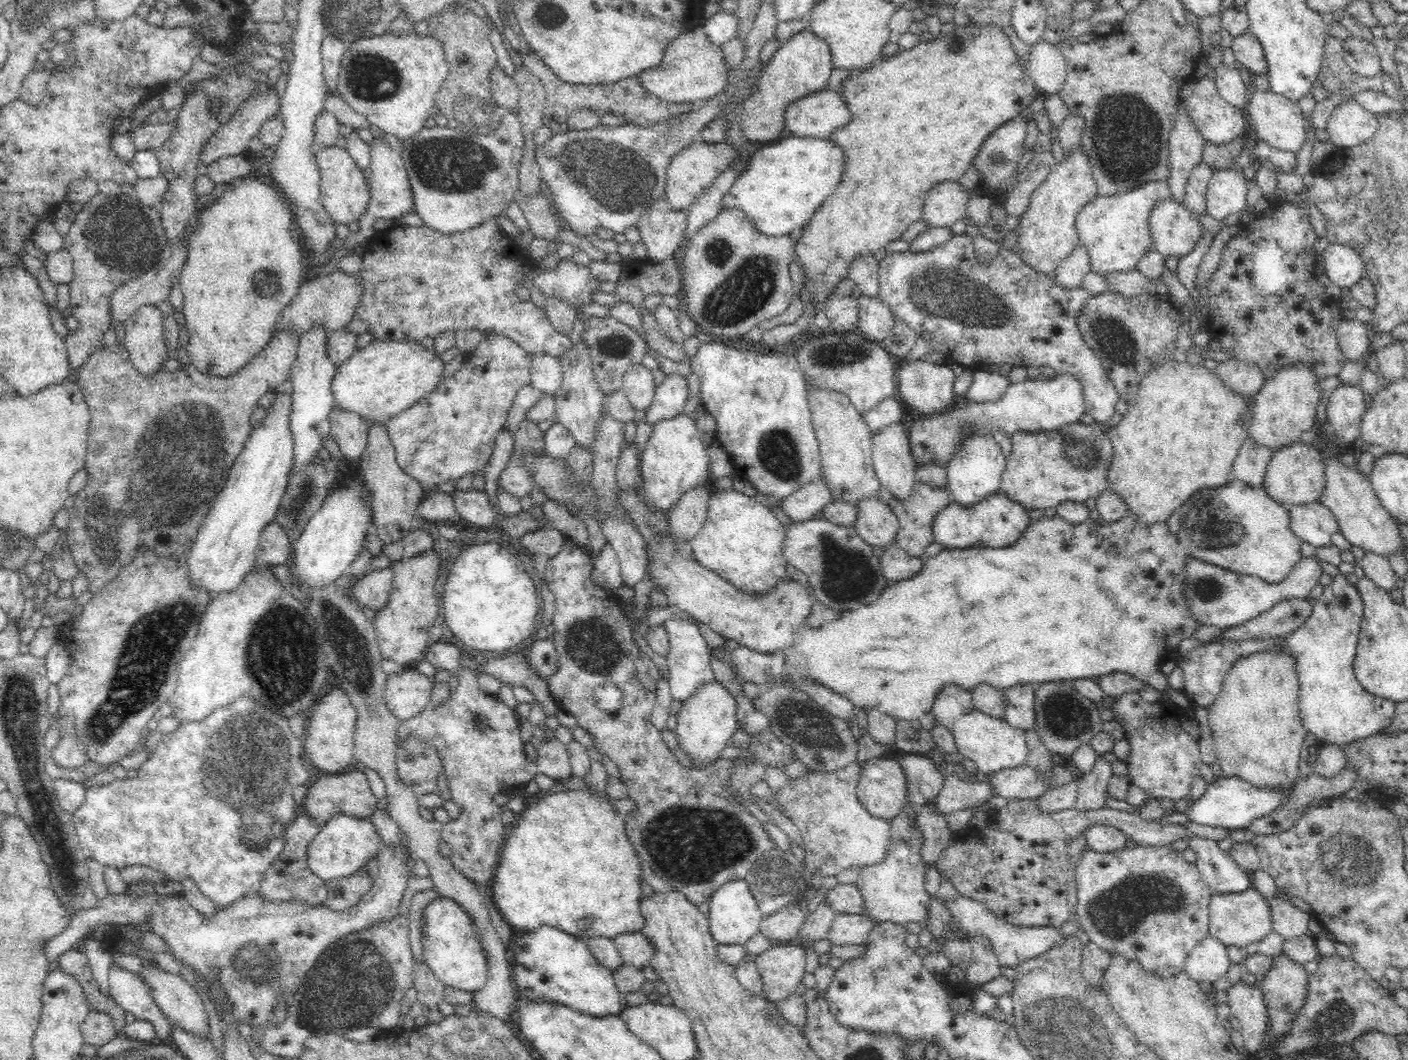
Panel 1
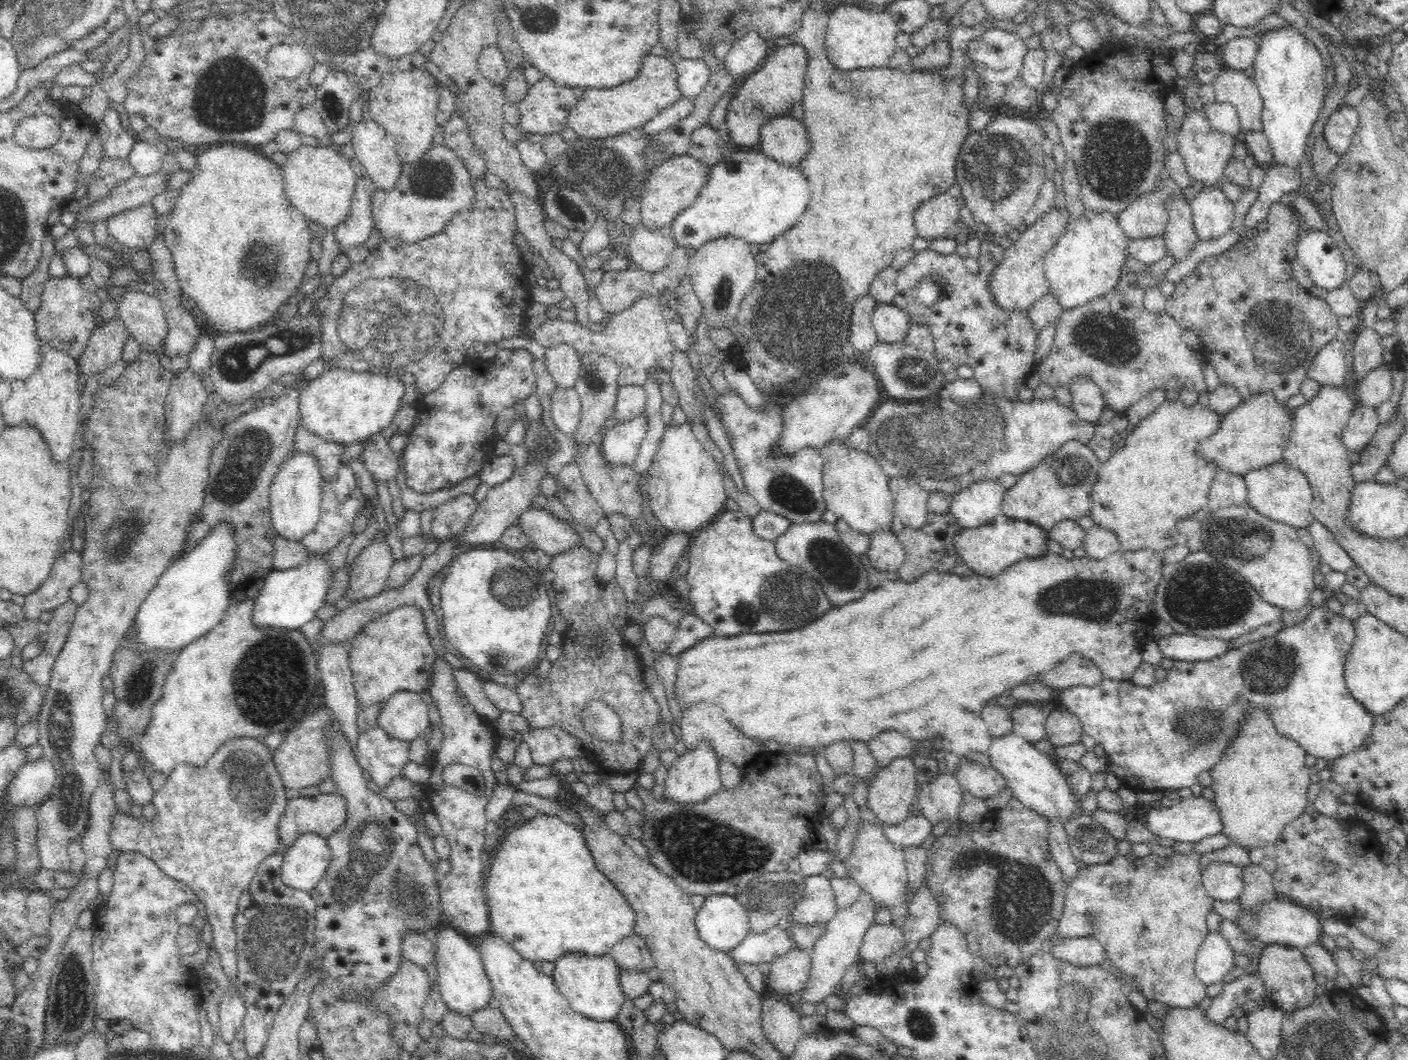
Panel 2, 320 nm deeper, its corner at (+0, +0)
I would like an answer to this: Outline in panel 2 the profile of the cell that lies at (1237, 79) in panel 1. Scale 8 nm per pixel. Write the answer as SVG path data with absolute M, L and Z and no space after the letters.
M1214 101L1204 104L1202 109L1210 121L1212 130L1231 134L1236 137L1236 140L1241 139L1243 130L1239 121L1239 114L1233 104Z

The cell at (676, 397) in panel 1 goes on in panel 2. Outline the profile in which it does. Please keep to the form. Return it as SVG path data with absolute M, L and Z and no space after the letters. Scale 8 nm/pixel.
M646 412L629 422L618 423L607 430L602 440L602 457L610 465L634 465L638 450L648 430Z

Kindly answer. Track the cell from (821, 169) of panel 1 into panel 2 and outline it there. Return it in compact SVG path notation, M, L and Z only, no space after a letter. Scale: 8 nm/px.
M731 151L723 159L711 167L710 176L696 197L694 204L674 218L671 231L676 247L685 247L689 252L700 248L702 244L716 240L720 236L737 236L749 244L771 243L777 236L790 230L800 216L806 212L810 198L808 180L802 176L799 165L780 164L759 152Z

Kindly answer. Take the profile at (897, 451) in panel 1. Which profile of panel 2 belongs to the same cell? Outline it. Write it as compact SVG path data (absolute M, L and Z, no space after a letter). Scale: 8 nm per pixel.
M895 476L889 478L889 490L893 499L893 514L904 526L922 528L928 514L929 493L913 479Z

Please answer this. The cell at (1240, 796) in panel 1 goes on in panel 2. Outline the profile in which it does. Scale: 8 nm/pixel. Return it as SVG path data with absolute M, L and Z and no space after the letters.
M1193 795L1187 799L1175 799L1170 807L1155 805L1146 814L1146 826L1156 838L1170 838L1170 840L1198 842L1207 836L1214 836L1222 830L1222 821L1219 810L1214 801Z

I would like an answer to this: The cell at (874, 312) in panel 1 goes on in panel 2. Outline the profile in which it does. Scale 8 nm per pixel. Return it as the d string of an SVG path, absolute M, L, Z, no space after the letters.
M877 303L872 316L872 324L877 334L877 340L885 343L901 342L908 334L910 315L898 308L894 303Z

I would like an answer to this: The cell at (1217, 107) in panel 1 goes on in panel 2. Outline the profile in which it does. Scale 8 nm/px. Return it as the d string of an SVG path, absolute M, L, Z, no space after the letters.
M1203 109L1185 110L1185 117L1176 134L1177 151L1183 158L1186 172L1193 180L1202 182L1205 188L1220 187L1225 178L1224 170L1228 160L1232 158L1232 148L1236 137L1223 132L1216 132L1210 128L1210 121L1206 118Z

